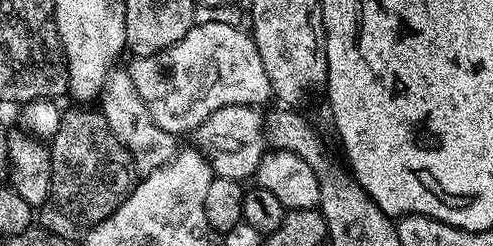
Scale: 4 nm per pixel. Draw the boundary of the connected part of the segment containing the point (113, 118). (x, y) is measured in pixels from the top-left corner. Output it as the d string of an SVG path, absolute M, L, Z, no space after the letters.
M114 67L109 70L102 84L100 94L100 112L104 119L108 119L108 127L112 127L112 135L124 143L124 147L134 160L135 170L139 174L145 175L164 167L173 159L175 153L180 148L179 138L175 134L164 131L160 123L156 123L150 114L150 107L140 99L140 91L136 91L136 83L132 81L129 68Z

